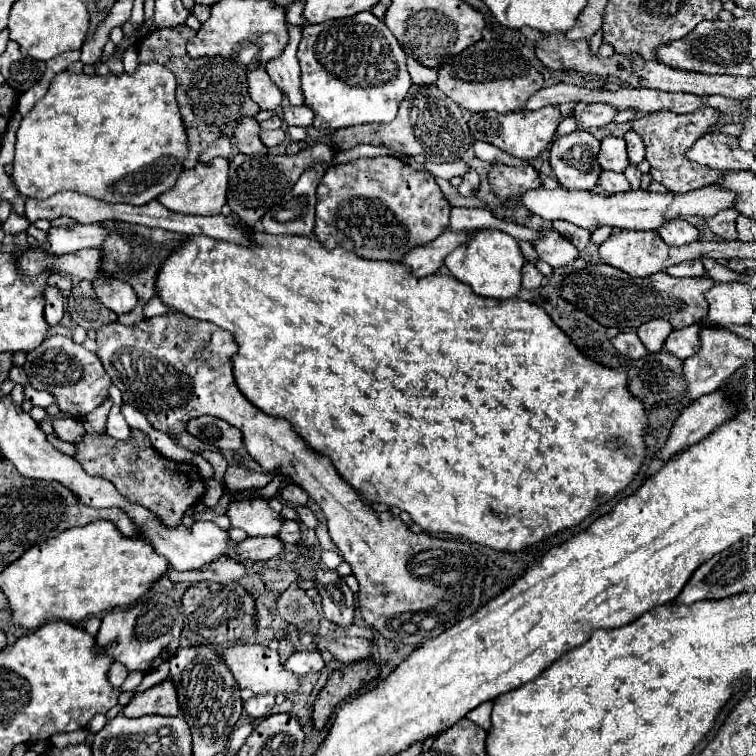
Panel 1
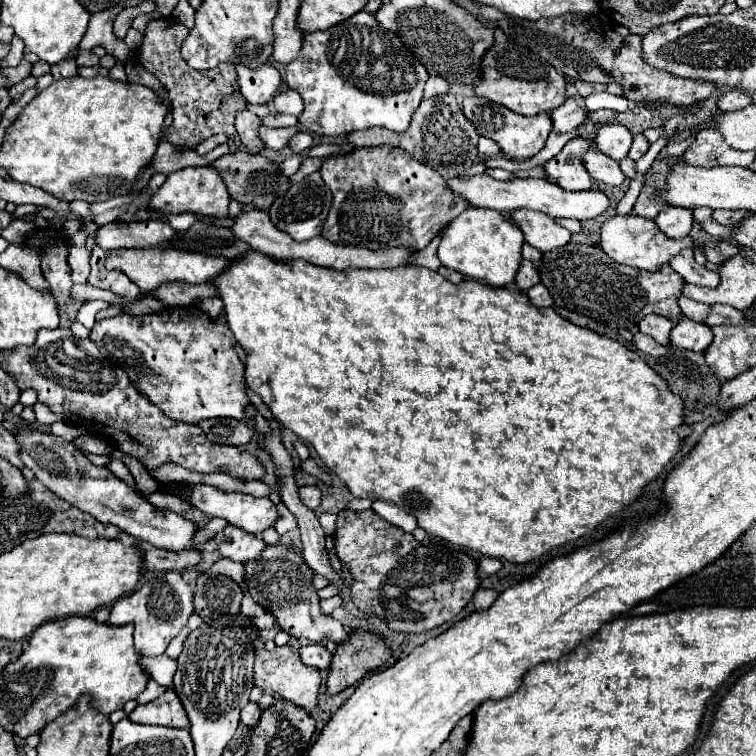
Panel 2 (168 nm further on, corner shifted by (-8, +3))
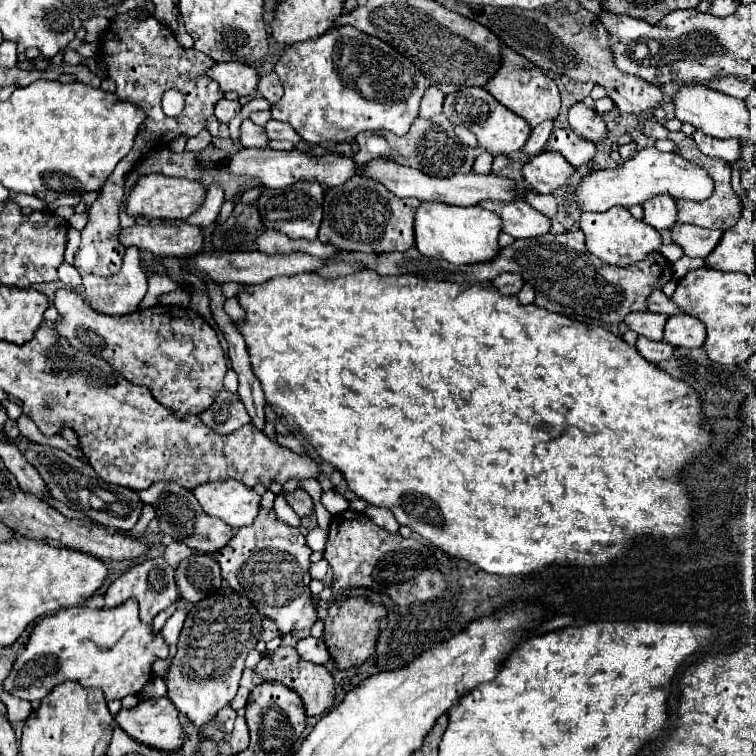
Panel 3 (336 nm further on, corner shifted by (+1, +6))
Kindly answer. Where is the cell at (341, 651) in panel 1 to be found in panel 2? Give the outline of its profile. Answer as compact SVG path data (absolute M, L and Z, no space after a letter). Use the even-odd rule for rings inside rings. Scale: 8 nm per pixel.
M267 546L257 560L245 562L247 572L247 590L251 598L261 604L263 608L269 608L277 616L277 622L283 630L287 630L293 638L309 638L319 644L335 642L341 644L349 638L341 622L333 620L331 616L323 616L319 612L319 598L313 590L313 570L303 562L299 552L291 552L287 546Z

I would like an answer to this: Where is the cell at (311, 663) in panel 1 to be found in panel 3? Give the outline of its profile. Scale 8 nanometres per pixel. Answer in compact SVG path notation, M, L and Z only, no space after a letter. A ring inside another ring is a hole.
M314 637L300 639L296 643L296 651L300 653L300 657L304 661L310 661L310 663L328 663L328 659L330 659L330 653L328 653L324 641L314 639Z

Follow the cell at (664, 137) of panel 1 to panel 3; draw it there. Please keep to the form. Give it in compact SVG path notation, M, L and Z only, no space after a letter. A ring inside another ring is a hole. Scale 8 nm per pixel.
M716 77L716 79L710 79L706 85L710 89L722 91L736 99L746 99L750 95L750 91L754 89L754 85L750 81L744 81L740 77Z

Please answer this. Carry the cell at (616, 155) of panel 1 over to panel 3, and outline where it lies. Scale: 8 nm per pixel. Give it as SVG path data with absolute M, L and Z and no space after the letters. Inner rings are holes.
M576 103L568 111L568 123L572 131L582 135L588 141L598 141L606 137L606 125L594 109L588 109L584 103Z

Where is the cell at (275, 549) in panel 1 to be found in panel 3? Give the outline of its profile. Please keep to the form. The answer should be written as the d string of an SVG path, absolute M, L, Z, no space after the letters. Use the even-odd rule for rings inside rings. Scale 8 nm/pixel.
M154 483L148 489L138 491L138 495L140 495L144 505L152 505L156 509L156 521L158 521L160 533L162 535L170 535L172 539L192 547L194 551L216 553L232 537L232 529L224 521L206 515L202 511L202 507L198 505L194 493L184 489L184 487L180 487L178 483Z

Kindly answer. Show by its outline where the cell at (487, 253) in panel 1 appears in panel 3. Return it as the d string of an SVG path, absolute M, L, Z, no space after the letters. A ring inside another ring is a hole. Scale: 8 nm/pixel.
M424 201L416 209L414 217L414 239L416 249L434 259L450 261L452 265L464 265L464 263L480 263L490 261L498 253L498 235L502 231L502 221L496 213L486 211L478 205L474 207L456 207L446 203L434 203Z

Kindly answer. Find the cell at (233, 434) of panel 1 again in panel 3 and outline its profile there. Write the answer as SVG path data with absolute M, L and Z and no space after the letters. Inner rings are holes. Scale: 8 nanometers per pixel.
M222 391L214 399L214 403L200 415L200 419L218 433L232 433L242 425L250 423L246 407L238 401L238 393Z

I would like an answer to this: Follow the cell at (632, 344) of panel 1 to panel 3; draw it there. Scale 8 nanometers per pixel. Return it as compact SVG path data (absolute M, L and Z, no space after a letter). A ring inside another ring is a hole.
M638 337L636 349L640 351L640 355L646 361L652 361L652 363L662 363L662 361L670 359L672 353L674 353L674 347L670 343L666 343L666 341L650 341L646 337Z

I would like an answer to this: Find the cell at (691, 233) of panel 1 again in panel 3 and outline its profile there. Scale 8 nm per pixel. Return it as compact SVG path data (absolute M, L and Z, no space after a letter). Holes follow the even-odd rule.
M658 195L658 197L652 197L650 201L644 201L642 209L644 209L644 223L652 225L658 231L670 229L678 217L674 199L666 195Z

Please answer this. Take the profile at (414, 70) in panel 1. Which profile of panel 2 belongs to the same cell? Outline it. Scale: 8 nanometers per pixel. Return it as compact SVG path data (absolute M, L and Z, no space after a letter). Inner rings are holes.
M429 76L427 84L425 84L425 96L445 94L445 92L449 92L449 84L447 84L447 80L443 80L441 76Z

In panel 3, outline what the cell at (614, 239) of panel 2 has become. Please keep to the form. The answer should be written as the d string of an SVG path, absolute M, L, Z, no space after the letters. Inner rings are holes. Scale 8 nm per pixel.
M614 207L604 213L582 213L578 225L582 233L586 235L588 251L596 255L598 259L602 259L604 263L616 265L616 267L626 267L636 261L642 261L648 253L658 251L662 245L662 239L654 227L646 225L644 221L634 219L630 211L622 207Z

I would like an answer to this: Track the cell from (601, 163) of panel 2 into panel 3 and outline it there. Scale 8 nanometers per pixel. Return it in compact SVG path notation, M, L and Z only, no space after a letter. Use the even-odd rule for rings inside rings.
M554 129L546 147L548 147L548 151L562 153L564 159L572 167L580 167L580 165L592 161L596 155L594 143L578 137L576 133L572 133L572 129Z

